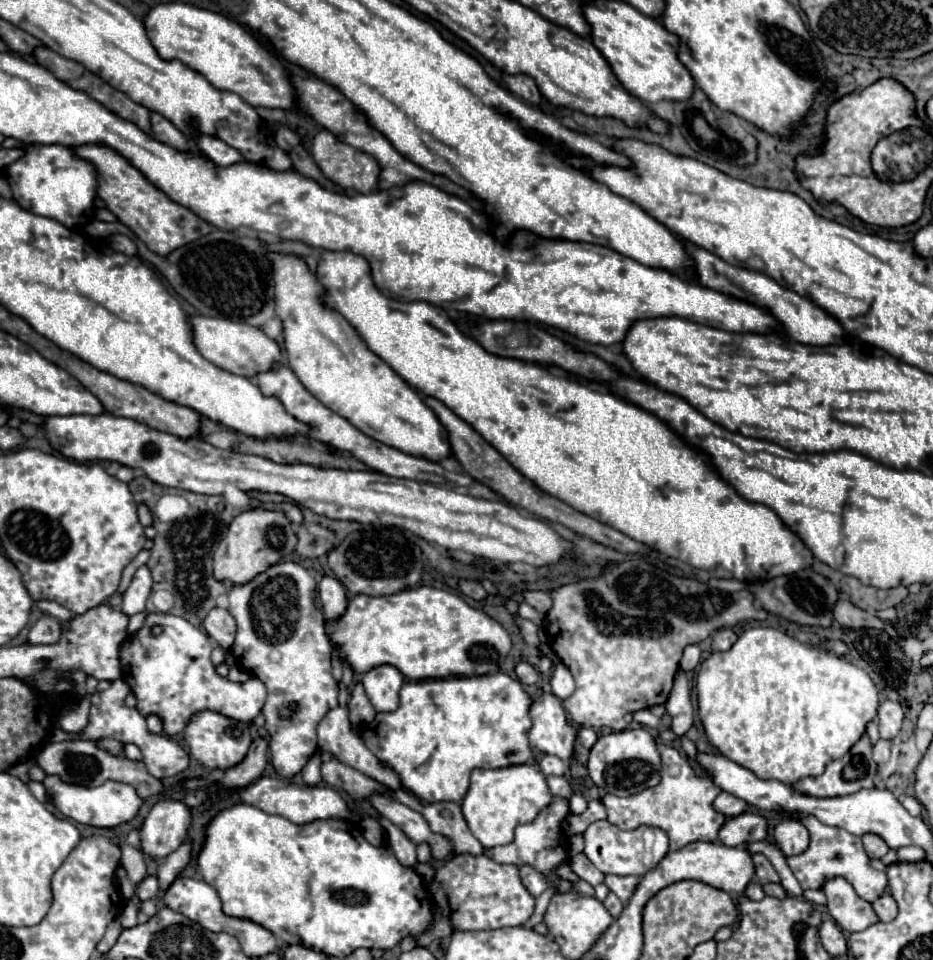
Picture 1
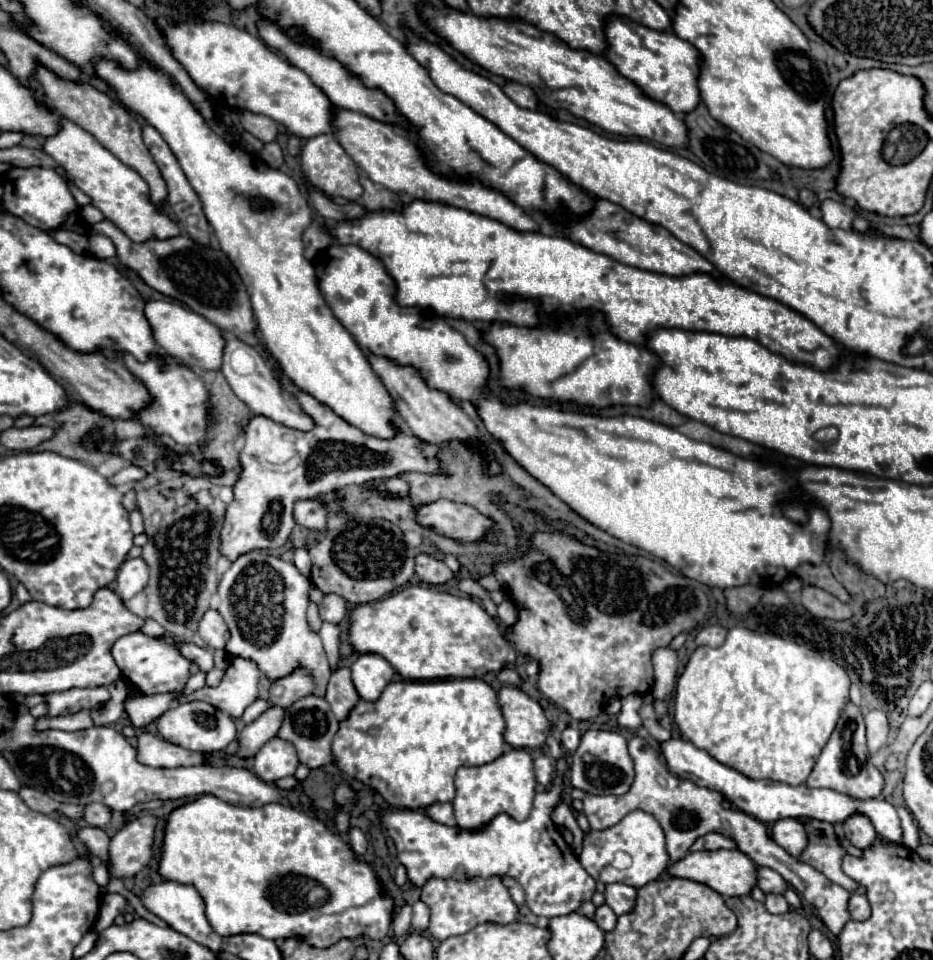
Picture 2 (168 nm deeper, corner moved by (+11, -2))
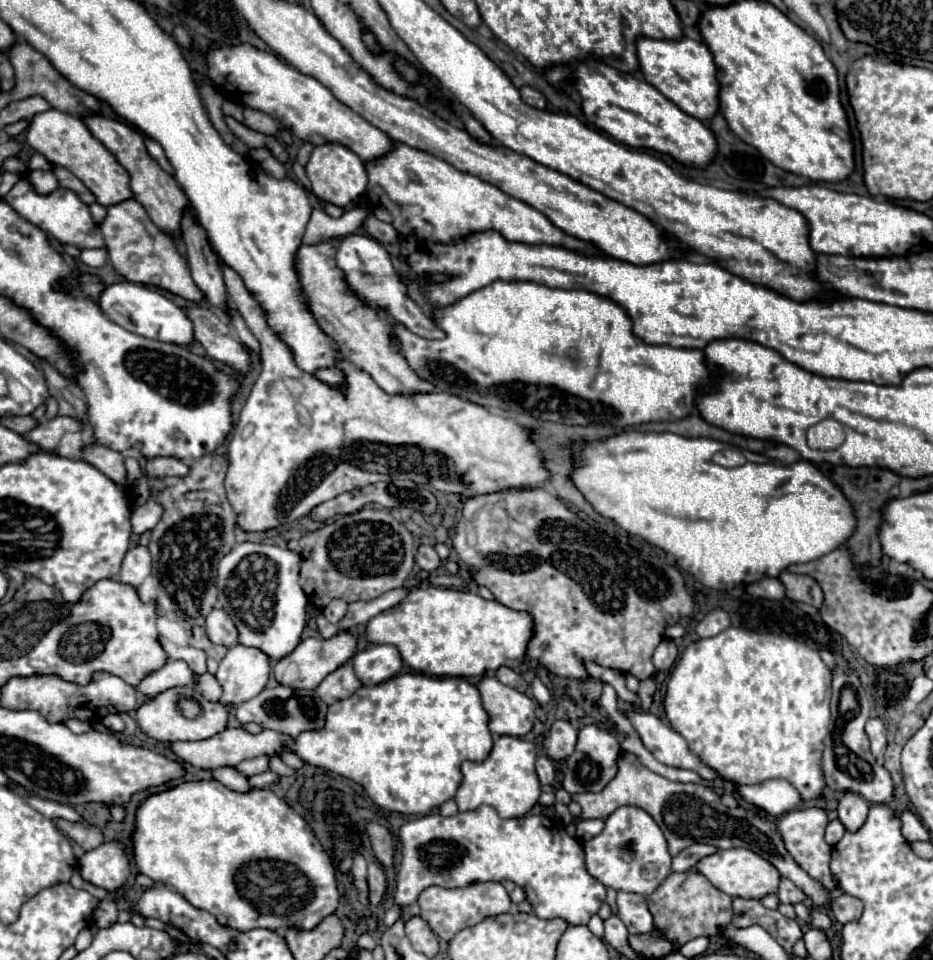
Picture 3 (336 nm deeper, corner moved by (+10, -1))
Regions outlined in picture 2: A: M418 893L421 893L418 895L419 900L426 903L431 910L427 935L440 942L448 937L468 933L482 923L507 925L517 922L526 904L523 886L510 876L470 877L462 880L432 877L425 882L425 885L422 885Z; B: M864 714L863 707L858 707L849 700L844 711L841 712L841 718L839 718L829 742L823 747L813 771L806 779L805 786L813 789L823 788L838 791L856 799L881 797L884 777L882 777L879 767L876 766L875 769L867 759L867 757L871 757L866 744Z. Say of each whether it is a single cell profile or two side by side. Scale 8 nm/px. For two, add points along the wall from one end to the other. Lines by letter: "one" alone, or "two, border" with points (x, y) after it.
A: two, border (502, 878), (501, 882), (512, 900), (522, 907)
B: one

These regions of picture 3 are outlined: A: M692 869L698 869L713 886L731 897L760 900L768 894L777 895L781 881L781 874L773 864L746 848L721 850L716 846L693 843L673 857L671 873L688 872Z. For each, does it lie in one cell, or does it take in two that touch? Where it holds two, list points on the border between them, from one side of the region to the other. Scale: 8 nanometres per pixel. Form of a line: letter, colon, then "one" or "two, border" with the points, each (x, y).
A: two, border (718, 849), (706, 855), (695, 868)

